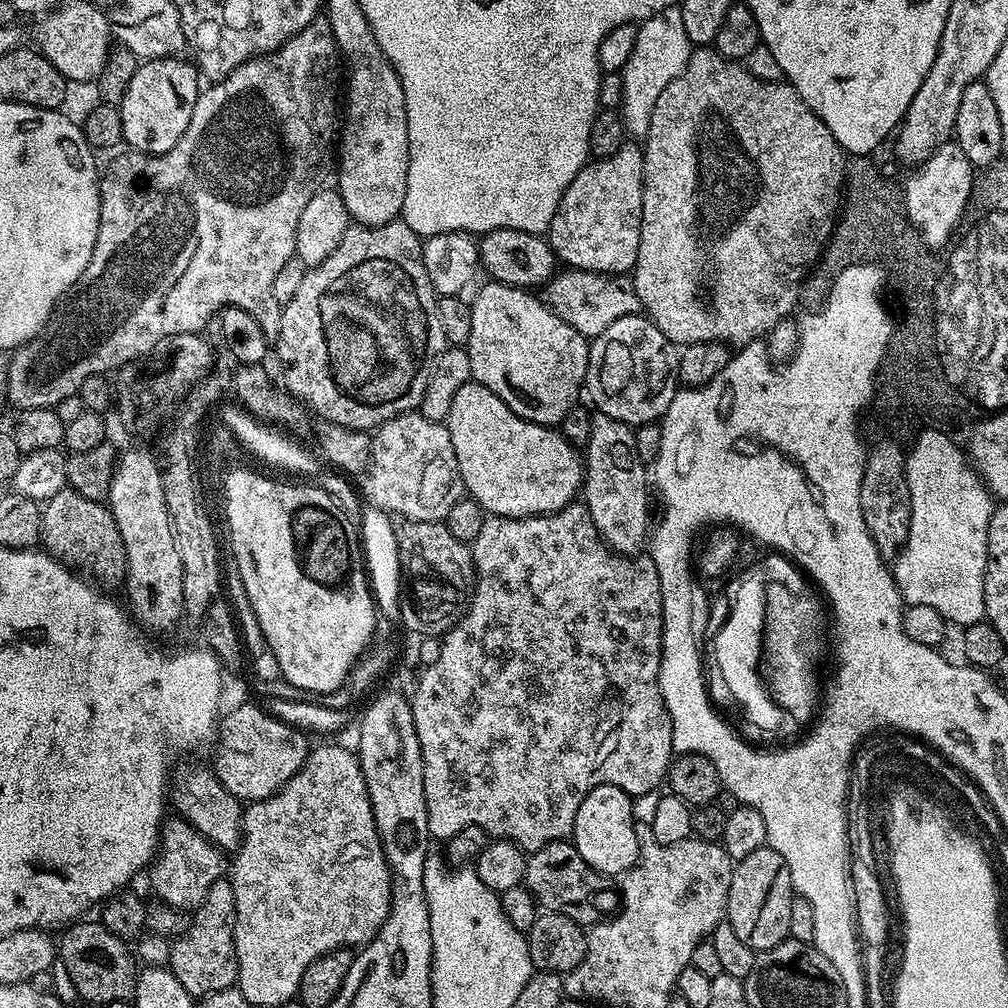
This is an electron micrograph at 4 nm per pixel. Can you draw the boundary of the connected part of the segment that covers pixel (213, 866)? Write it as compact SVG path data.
M183 818L175 819L169 819L160 833L160 847L150 865L152 888L157 901L176 909L195 910L203 904L206 894L210 894L210 886L225 879L226 856L193 824Z

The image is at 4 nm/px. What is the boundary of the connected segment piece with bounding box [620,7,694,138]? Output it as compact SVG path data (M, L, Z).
M679 7L668 8L662 15L651 16L637 27L634 54L626 62L622 73L622 102L620 108L624 118L625 129L636 138L648 134L650 114L654 114L654 106L658 106L658 98L691 58L694 46L686 38L686 26L682 26L682 14Z

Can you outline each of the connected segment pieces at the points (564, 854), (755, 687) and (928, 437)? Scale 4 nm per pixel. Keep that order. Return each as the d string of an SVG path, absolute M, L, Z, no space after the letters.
M567 839L555 840L535 849L527 861L524 884L541 909L562 914L581 926L591 926L601 919L592 899L603 890L606 877L590 867L586 858L578 854L575 844Z
M748 576L736 588L732 596L732 605L728 608L728 617L724 625L716 632L712 640L712 660L720 671L720 680L732 700L744 711L744 716L756 728L772 732L782 720L780 708L771 700L767 686L761 676L761 648L763 646L761 617L761 585L757 576Z
M939 427L919 429L915 433L916 441L912 449L907 449L904 473L912 507L910 530L891 569L905 605L931 606L944 616L945 621L967 626L979 624L985 619L984 575L988 565L988 531L994 497L988 491L988 485L981 480L979 472L972 467L965 449L961 445L959 448L946 433Z

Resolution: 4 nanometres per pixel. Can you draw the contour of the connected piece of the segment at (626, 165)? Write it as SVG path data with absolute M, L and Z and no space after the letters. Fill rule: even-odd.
M625 142L613 156L604 160L593 159L584 165L564 191L558 210L549 226L546 239L552 251L569 269L580 268L584 272L628 274L636 266L638 242L642 226L642 198L644 197L644 149L639 143Z

